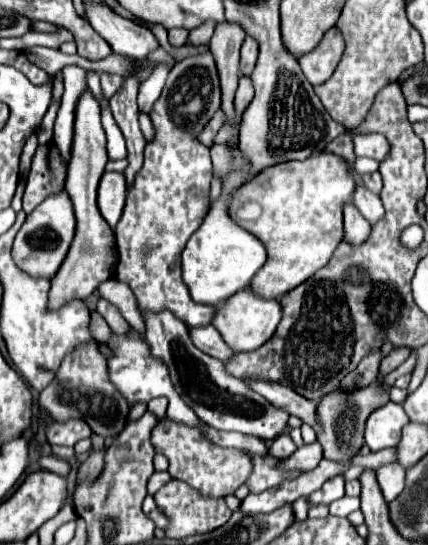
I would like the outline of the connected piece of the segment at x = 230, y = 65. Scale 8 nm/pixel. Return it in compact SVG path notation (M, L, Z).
M221 22L215 28L215 34L211 36L209 50L215 56L219 78L221 78L221 92L223 92L223 112L227 114L229 122L235 120L233 110L233 96L239 82L239 48L245 40L245 30L237 28L237 24Z

